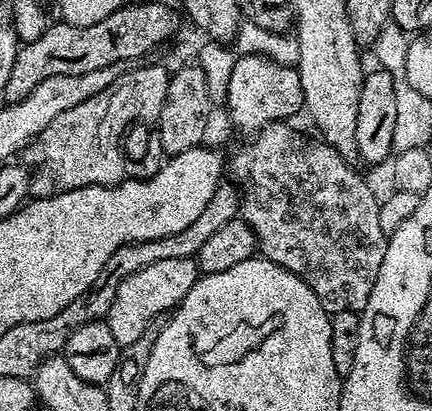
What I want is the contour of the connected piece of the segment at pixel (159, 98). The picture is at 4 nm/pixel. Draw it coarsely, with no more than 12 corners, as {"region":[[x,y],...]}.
{"region":[[159,64],[65,110],[25,149],[30,195],[120,184],[125,137],[154,121]]}

